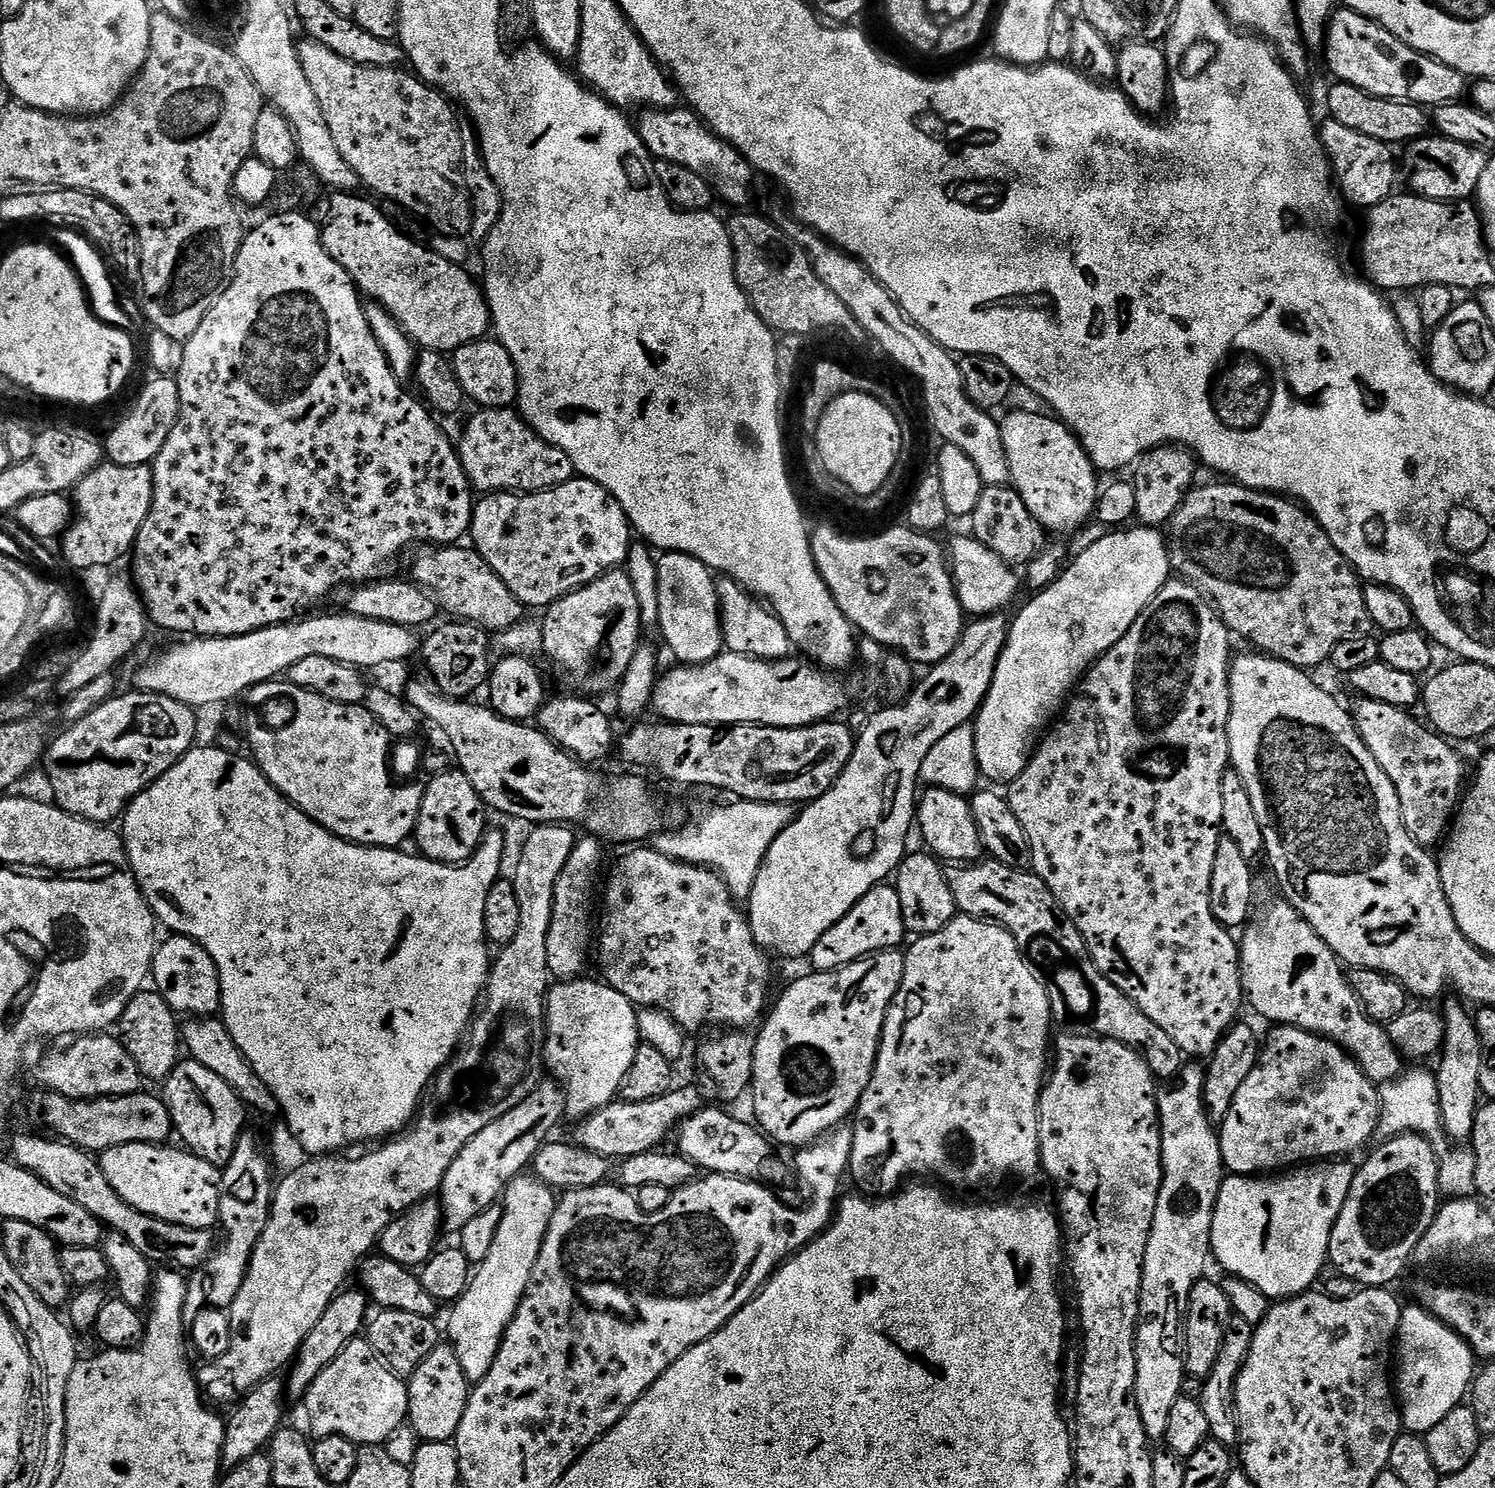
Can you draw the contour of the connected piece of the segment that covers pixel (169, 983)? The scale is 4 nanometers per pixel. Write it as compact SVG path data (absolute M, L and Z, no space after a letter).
M175 934L159 945L156 956L152 960L151 979L156 979L155 991L172 1007L172 1011L188 1018L212 1018L221 1011L220 1007L220 975L216 969L214 958L204 947L191 940L189 936Z

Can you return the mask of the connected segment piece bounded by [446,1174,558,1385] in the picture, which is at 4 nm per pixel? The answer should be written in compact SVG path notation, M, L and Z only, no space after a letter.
M532 1174L515 1176L504 1189L502 1197L504 1213L502 1223L498 1226L498 1234L494 1238L494 1246L490 1246L490 1254L486 1254L484 1261L475 1269L466 1294L462 1294L462 1298L451 1305L452 1317L448 1320L448 1328L446 1324L447 1339L458 1354L458 1362L462 1362L462 1370L466 1378L473 1385L480 1384L482 1378L490 1374L490 1366L494 1366L498 1358L506 1330L530 1286L530 1278L534 1274L534 1266L540 1257L557 1203L557 1193Z

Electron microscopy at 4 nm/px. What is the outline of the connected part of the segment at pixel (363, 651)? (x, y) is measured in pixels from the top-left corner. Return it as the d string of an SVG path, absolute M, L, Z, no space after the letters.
M344 610L333 616L312 615L316 614L241 636L185 639L185 644L166 649L145 668L138 669L135 687L141 692L169 696L195 710L210 702L234 702L244 691L245 695L258 684L283 677L288 668L294 666L294 662L302 662L302 658L334 658L334 662L349 664L351 668L369 670L383 664L400 664L415 652L417 655L422 644L421 637L406 626L350 616Z

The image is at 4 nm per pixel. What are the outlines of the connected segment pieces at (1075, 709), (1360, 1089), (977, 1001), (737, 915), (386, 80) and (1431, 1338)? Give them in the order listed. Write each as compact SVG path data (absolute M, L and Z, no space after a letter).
M1183 578L1169 579L1168 583L1162 586L1162 590L1158 590L1158 594L1148 603L1146 610L1142 610L1142 614L1138 614L1134 626L1130 626L1130 630L1126 630L1123 638L1084 673L1083 680L1073 691L1066 707L1061 711L1055 723L1047 729L1046 735L1041 739L1036 751L1032 753L1032 759L1028 761L1026 770L1022 774L1018 774L1018 778L1006 788L1006 799L1010 810L1014 812L1018 822L1021 823L1022 830L1028 836L1029 848L1032 851L1031 871L1040 876L1042 882L1046 882L1046 886L1054 894L1060 911L1082 934L1088 952L1092 955L1092 961L1098 966L1100 973L1110 982L1114 982L1114 986L1118 986L1118 990L1122 990L1122 994L1126 994L1126 998L1133 1000L1138 1006L1138 1010L1142 1010L1142 1014L1146 1014L1146 1018L1150 1018L1150 1022L1154 1022L1154 1026L1162 1026L1162 1030L1166 1030L1166 1035L1173 1040L1174 1046L1178 1046L1178 1050L1188 1058L1211 1057L1212 1051L1218 1046L1218 1042L1222 1042L1224 1035L1232 1029L1233 1024L1237 1023L1239 1016L1236 1015L1240 1012L1240 1003L1243 1005L1246 1000L1242 978L1240 977L1240 946L1237 937L1223 924L1220 924L1218 918L1214 918L1214 910L1210 906L1210 874L1214 870L1214 853L1218 851L1218 842L1222 835L1222 782L1224 775L1230 770L1228 723L1230 722L1230 673L1234 659L1231 639L1233 640L1233 637L1225 626L1224 619L1220 617L1220 613L1216 611L1212 601L1195 584L1190 584Z
M1280 1026L1275 1031L1276 1033L1263 1045L1260 1060L1257 1061L1254 1070L1250 1070L1246 1082L1242 1082L1238 1094L1234 1094L1234 1106L1230 1106L1230 1114L1226 1114L1226 1118L1218 1128L1224 1167L1233 1176L1276 1174L1293 1166L1307 1165L1309 1162L1328 1162L1333 1158L1348 1158L1351 1152L1358 1151L1372 1135L1375 1137L1380 1126L1380 1093L1377 1085L1364 1075L1360 1065L1343 1048L1336 1045L1333 1040L1326 1040L1323 1036L1316 1036L1312 1032L1304 1032L1301 1028Z
M957 914L941 932L921 936L911 942L912 949L907 949L904 958L904 977L900 989L892 999L892 1005L888 1007L888 1017L882 1030L880 1049L876 1055L872 1077L858 1102L854 1119L850 1124L854 1138L850 1165L851 1179L856 1179L856 1184L860 1187L857 1189L863 1195L869 1198L887 1198L895 1196L905 1187L906 1182L913 1178L935 1178L949 1189L976 1192L979 1188L992 1188L995 1184L1002 1183L1007 1176L1017 1176L1020 1180L1032 1180L1036 1175L1039 1177L1042 1172L1038 1134L1040 1092L1044 1088L1048 1064L1045 1059L1047 1056L1049 1059L1050 1056L1050 1037L1053 1035L1052 1028L1054 1029L1052 1007L1048 991L1044 989L1043 979L1038 975L1037 969L1028 963L1025 953L1021 952L1012 935L995 922Z
M636 846L628 852L612 868L608 876L608 885L604 888L604 909L598 912L598 940L600 936L600 972L603 983L609 984L618 994L622 994L637 1009L656 1008L664 1012L685 1033L700 1032L703 1028L716 1028L712 1030L744 1030L756 1019L759 1021L765 1015L769 1007L768 987L772 984L772 964L769 953L758 947L754 942L754 934L748 925L748 917L740 912L737 901L734 899L724 879L713 872L711 868L703 868L700 864L687 864L681 860L671 860L666 854L662 854L655 846Z
M305 39L299 45L299 49L302 70L306 70L306 78L310 78L310 86L314 90L314 98L318 98L318 106L322 106L326 126L330 126L330 134L334 134L334 142L338 146L338 151L342 154L342 158L346 158L346 162L350 162L354 174L358 174L361 185L365 189L373 188L377 192L377 194L375 193L377 197L385 196L386 199L393 200L394 203L401 204L404 208L409 208L414 215L421 216L430 227L437 228L435 231L439 235L467 237L472 231L472 199L468 196L464 185L464 175L462 174L462 146L464 143L460 133L460 120L458 115L456 116L457 109L454 107L453 101L449 100L444 93L437 92L432 85L424 83L411 71L400 68L358 66L354 62L346 62L346 58L338 58L338 54L334 54L334 50L326 50L326 46L316 44L310 39Z
M1419 1306L1405 1307L1401 1311L1396 1344L1400 1373L1395 1373L1394 1388L1398 1393L1403 1431L1423 1434L1434 1430L1450 1410L1465 1403L1472 1377L1478 1371L1477 1357L1454 1329L1443 1324L1433 1312Z

